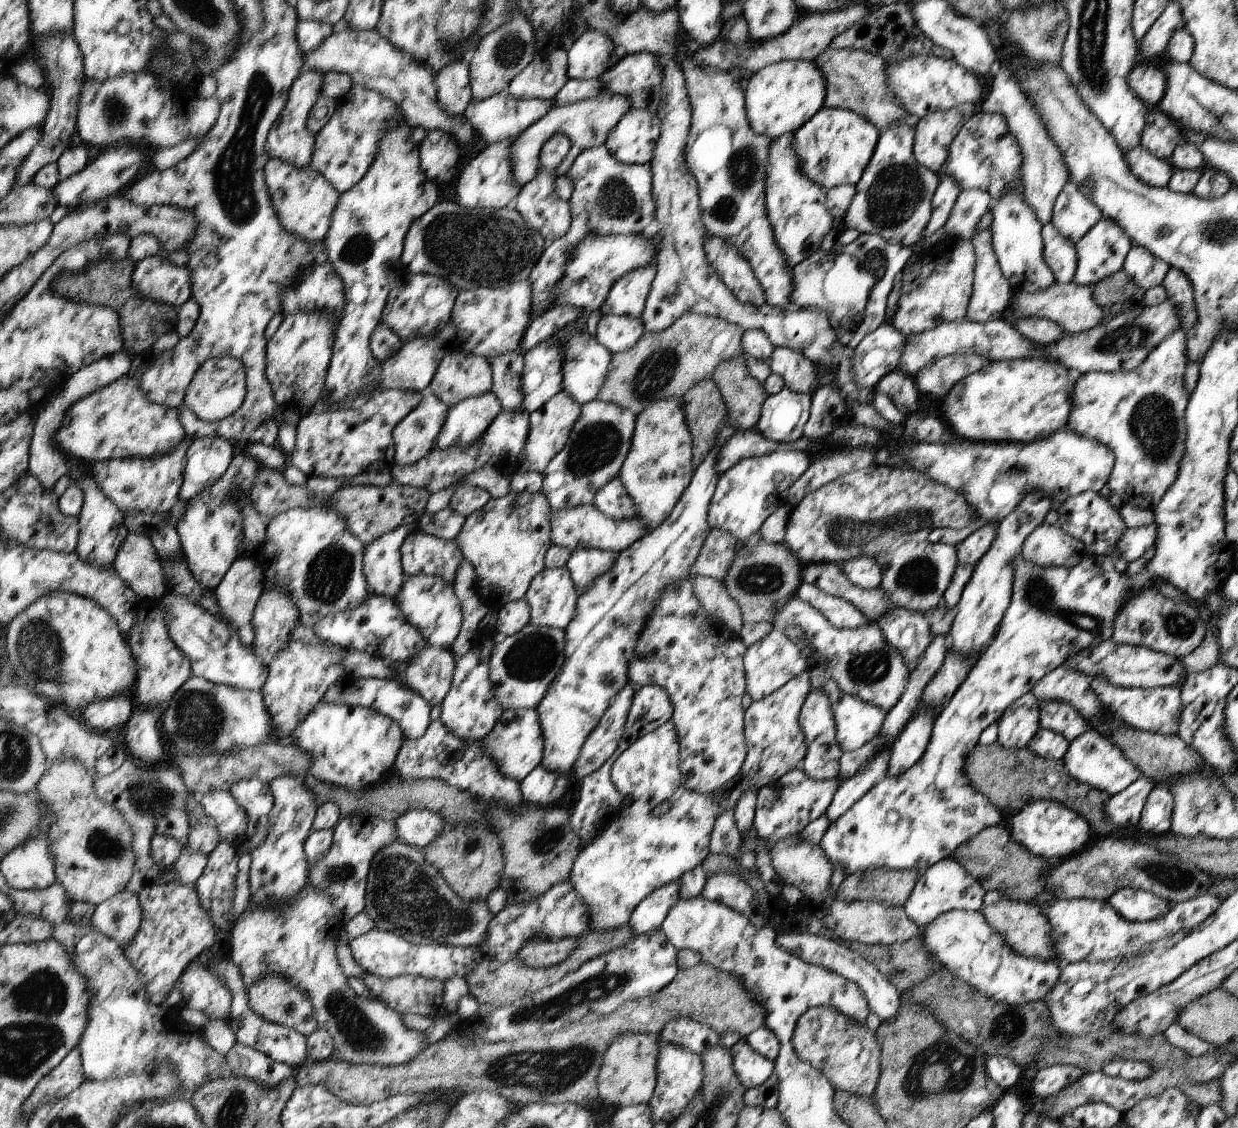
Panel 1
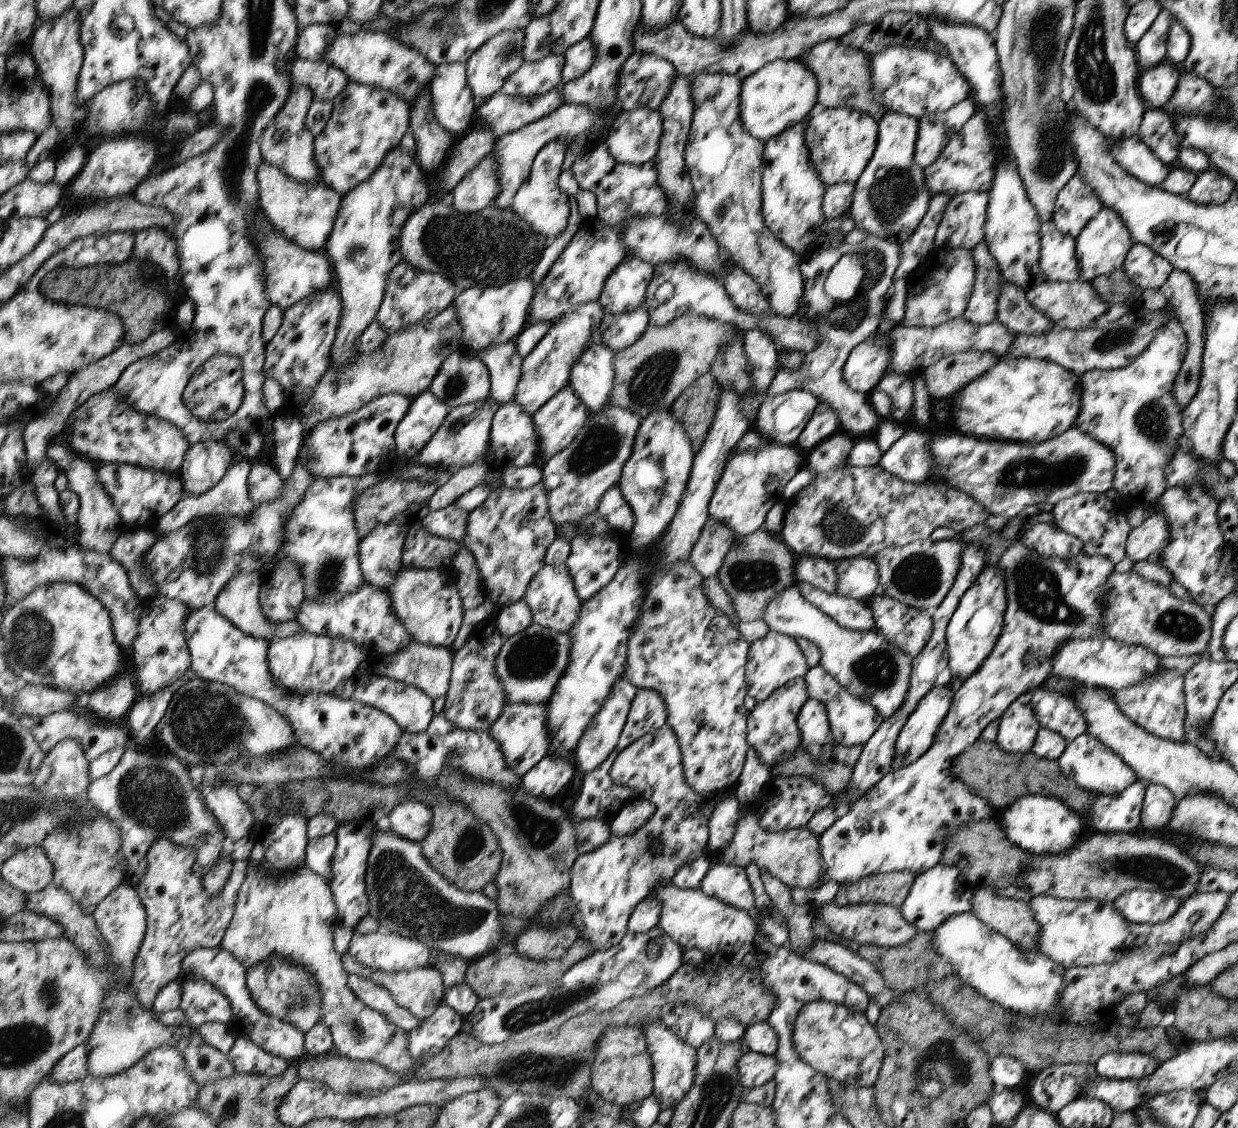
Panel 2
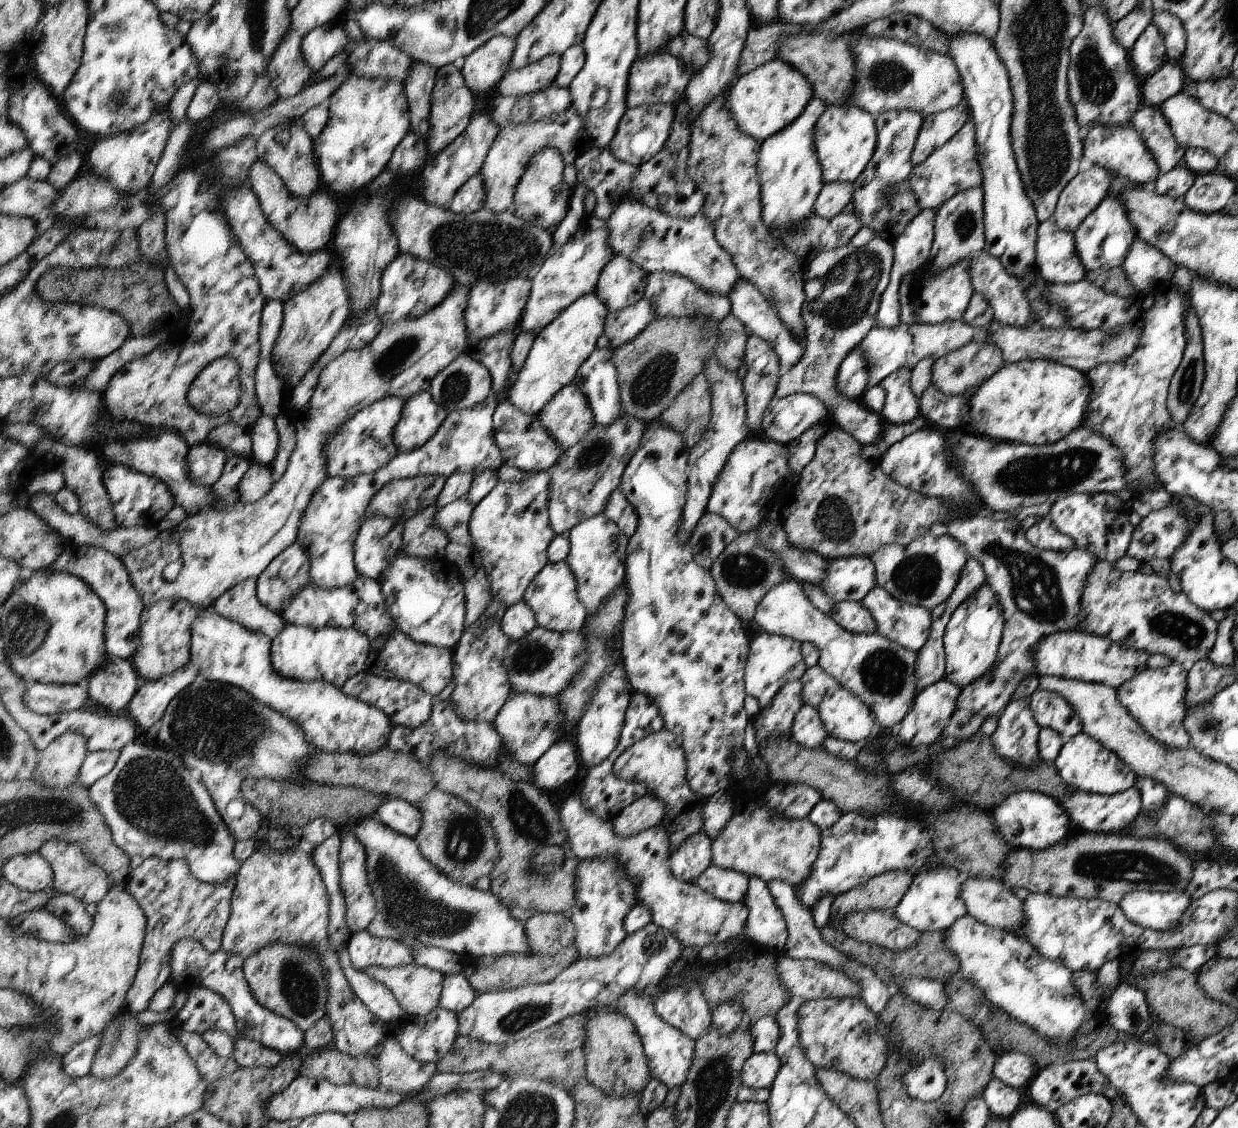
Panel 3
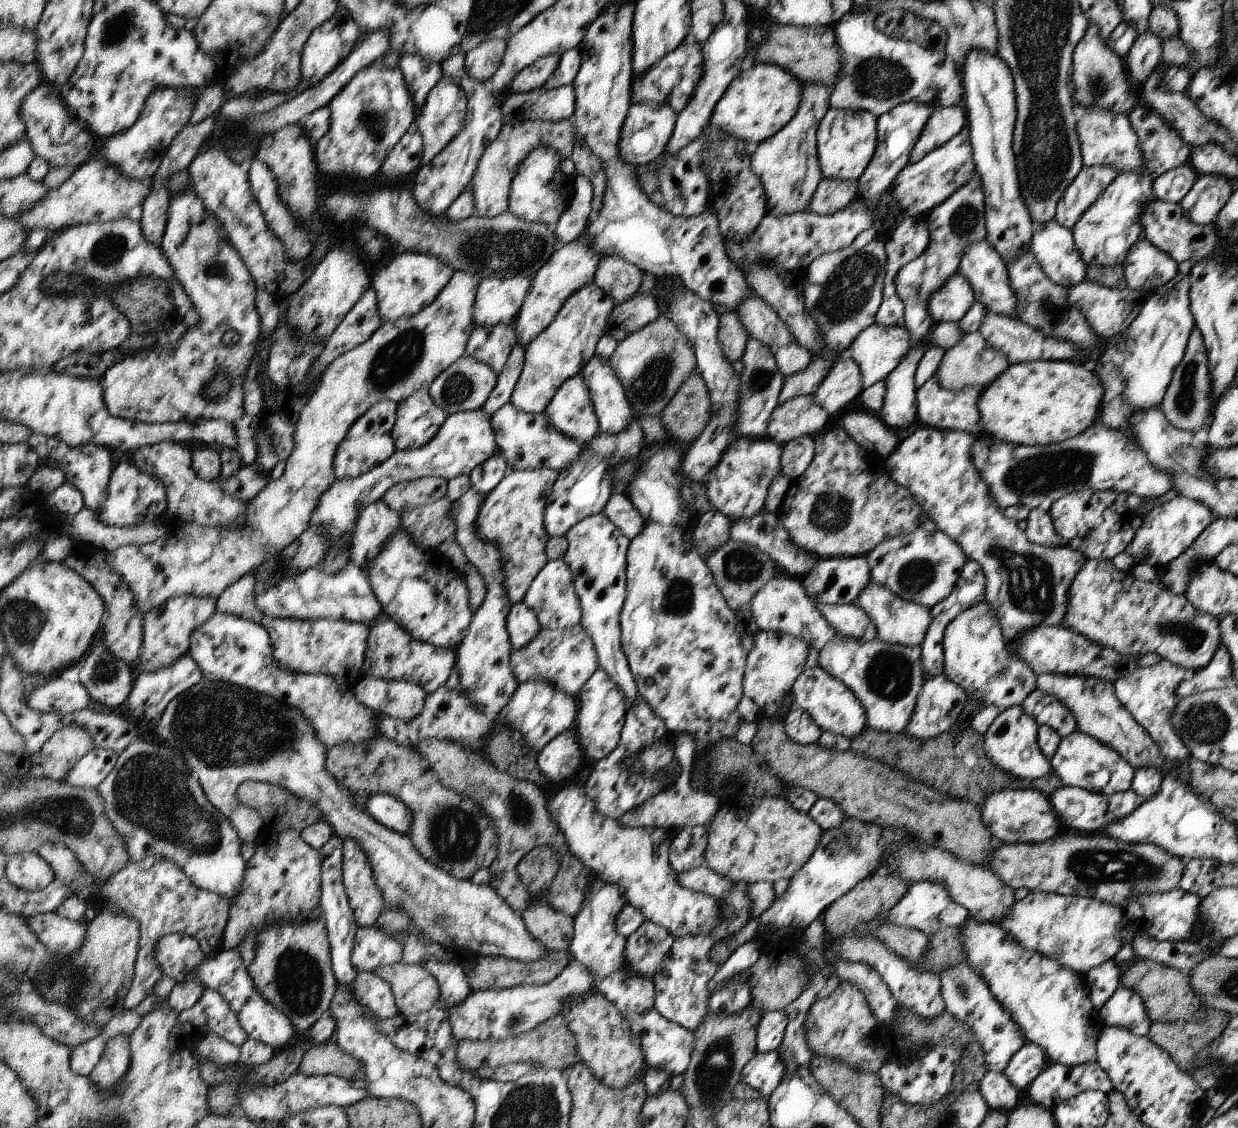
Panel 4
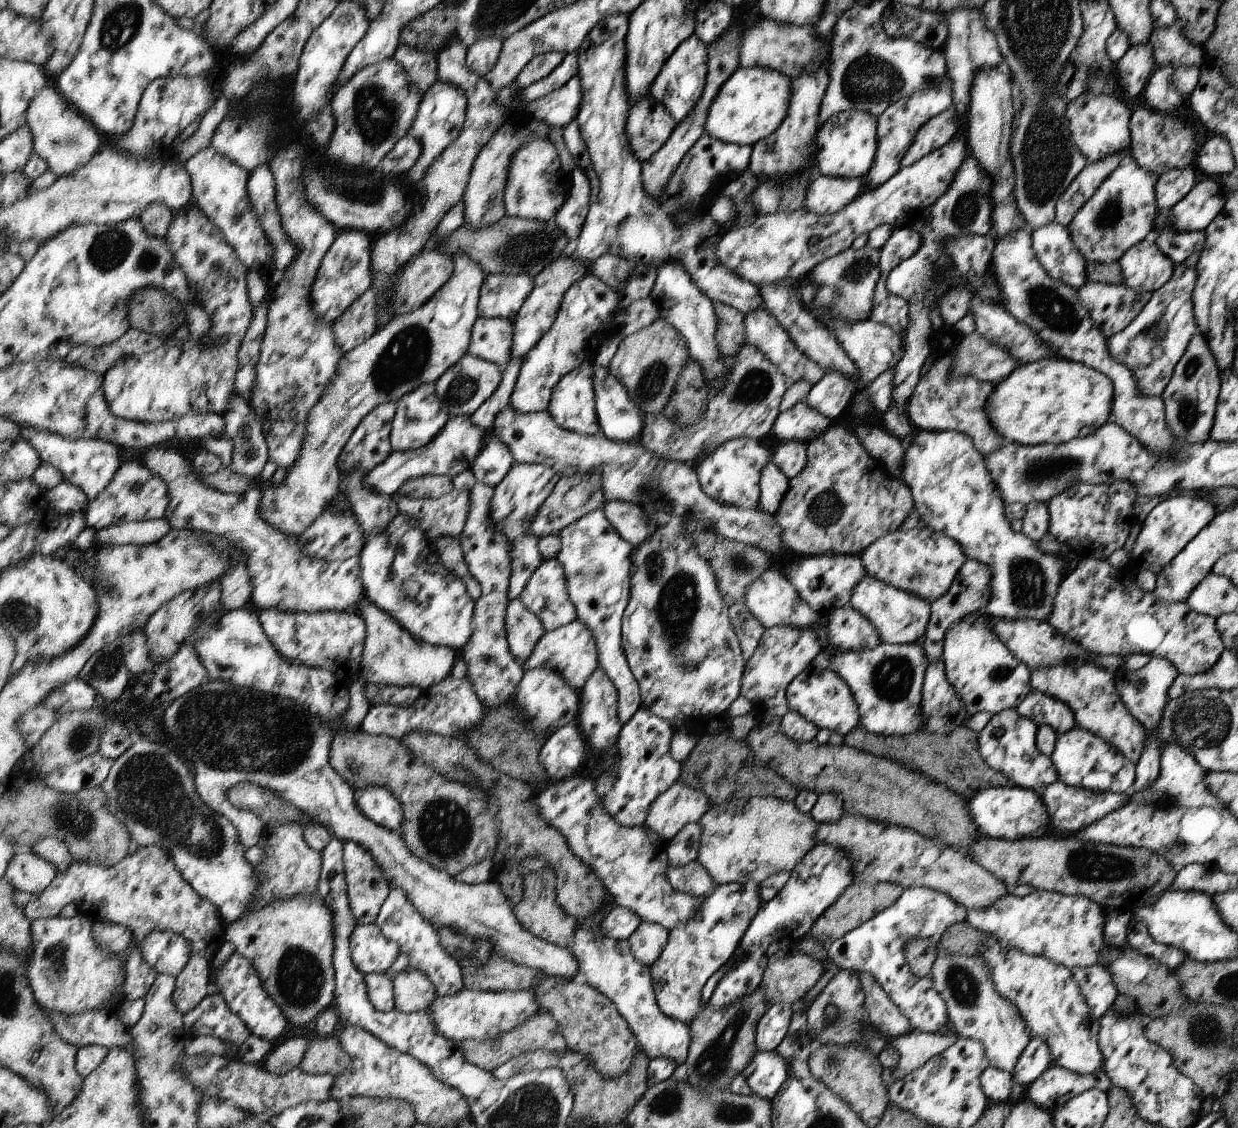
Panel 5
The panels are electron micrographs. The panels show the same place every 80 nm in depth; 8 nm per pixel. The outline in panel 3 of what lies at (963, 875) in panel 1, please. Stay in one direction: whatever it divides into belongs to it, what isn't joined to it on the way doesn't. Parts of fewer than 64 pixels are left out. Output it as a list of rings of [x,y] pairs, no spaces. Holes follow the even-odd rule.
[[[934,867],[916,873],[905,893],[904,900],[892,910],[902,922],[923,932],[945,931],[968,912],[968,906],[961,898],[962,873],[954,867]]]

